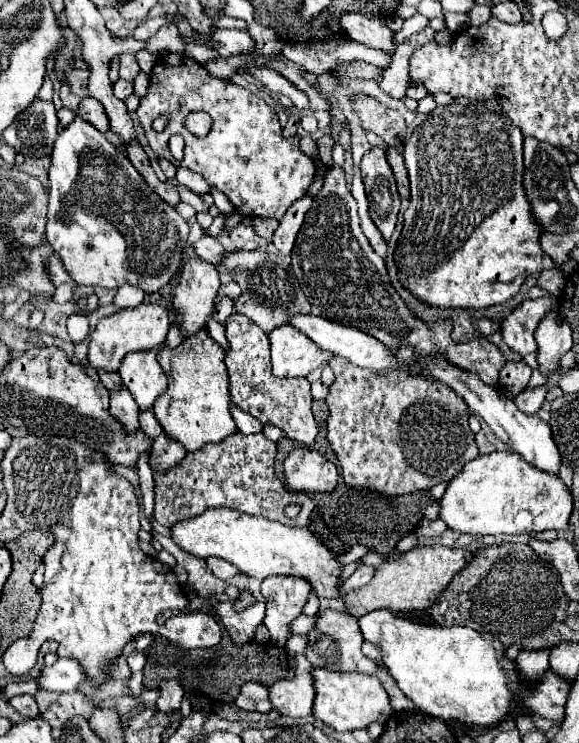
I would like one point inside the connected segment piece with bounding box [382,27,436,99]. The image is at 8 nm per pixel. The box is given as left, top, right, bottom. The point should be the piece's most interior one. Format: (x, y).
(395, 82)

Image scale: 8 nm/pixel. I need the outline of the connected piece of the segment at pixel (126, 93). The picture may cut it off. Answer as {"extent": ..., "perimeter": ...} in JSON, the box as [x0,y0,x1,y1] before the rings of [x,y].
{"extent":[114,79,134,101],"perimeter":[[[118,79],[118,81],[114,83],[114,95],[116,95],[120,101],[126,101],[132,93],[134,93],[134,89],[132,89],[132,81]]]}

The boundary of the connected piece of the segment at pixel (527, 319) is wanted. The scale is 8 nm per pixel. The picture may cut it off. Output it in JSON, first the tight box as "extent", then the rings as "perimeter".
{"extent":[502,297,552,355],"perimeter":[[[548,297],[530,299],[520,303],[504,321],[502,321],[502,339],[506,345],[520,355],[538,353],[538,345],[534,341],[536,323],[550,311],[552,301]]]}

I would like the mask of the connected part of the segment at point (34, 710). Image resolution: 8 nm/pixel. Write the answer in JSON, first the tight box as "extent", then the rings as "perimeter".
{"extent":[10,695,40,717],"perimeter":[[[18,695],[18,697],[12,697],[10,699],[10,705],[22,715],[22,717],[38,717],[40,711],[38,711],[38,705],[36,705],[36,699],[32,695]]]}

